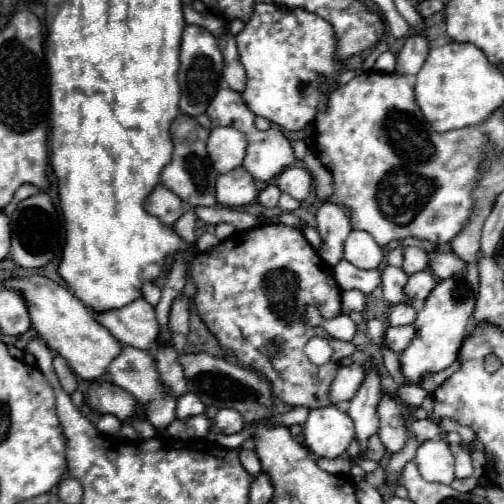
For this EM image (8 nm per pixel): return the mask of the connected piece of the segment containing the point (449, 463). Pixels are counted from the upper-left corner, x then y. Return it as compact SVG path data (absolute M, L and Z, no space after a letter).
M426 441L418 447L414 463L418 465L426 481L452 483L454 481L454 457L446 441Z

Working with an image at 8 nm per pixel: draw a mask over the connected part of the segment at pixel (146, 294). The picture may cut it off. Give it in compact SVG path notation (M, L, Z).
M144 283L142 285L142 297L150 303L150 305L156 305L160 301L160 289L154 285L154 283Z

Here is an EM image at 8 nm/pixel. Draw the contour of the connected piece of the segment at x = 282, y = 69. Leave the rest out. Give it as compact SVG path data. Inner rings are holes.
M258 3L254 9L252 19L246 23L244 31L236 35L240 61L248 73L246 89L242 91L242 99L254 115L266 117L272 123L280 125L286 131L304 129L314 115L318 113L318 103L324 101L328 95L320 93L322 83L330 83L340 73L340 63L334 59L336 51L336 37L328 21L320 19L314 13L304 9L294 11L280 11L280 5L274 3Z

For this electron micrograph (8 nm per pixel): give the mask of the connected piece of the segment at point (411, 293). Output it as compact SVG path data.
M420 271L420 273L410 275L410 279L404 287L404 295L418 301L418 297L428 297L428 293L434 289L434 285L436 285L436 277L430 271Z

